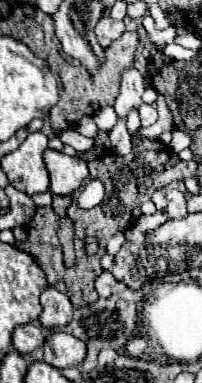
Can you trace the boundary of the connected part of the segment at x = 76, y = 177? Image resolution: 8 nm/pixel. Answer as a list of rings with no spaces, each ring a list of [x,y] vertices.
[[[46,149],[44,163],[50,173],[50,193],[72,195],[88,179],[86,161],[80,157],[68,157],[62,151]]]

